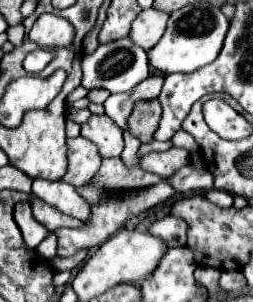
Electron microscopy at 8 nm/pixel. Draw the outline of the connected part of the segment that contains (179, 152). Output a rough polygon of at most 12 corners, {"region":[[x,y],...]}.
{"region":[[172,147],[164,153],[146,153],[140,159],[144,171],[160,177],[174,175],[190,155]]}

